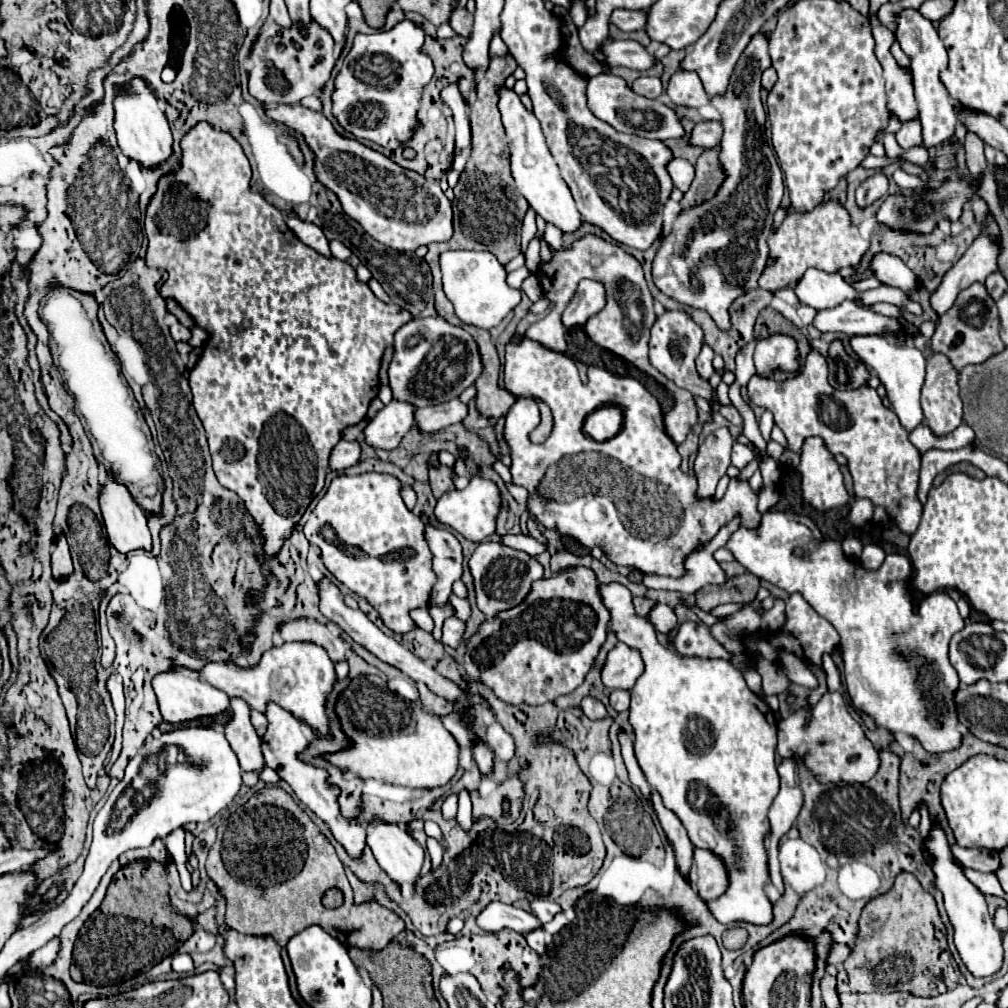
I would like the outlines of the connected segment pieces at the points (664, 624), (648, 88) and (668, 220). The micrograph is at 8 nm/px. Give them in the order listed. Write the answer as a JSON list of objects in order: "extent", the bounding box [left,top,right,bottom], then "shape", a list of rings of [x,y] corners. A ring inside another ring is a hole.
[{"extent":[649,604,677,634],"shape":[[[655,604],[649,612],[649,622],[655,626],[655,630],[663,634],[671,634],[677,628],[677,616],[675,612],[665,604]]]},{"extent":[631,76,663,98],"shape":[[[641,76],[633,82],[631,90],[639,96],[645,96],[645,98],[659,98],[663,88],[661,88],[661,80],[659,78],[651,78],[651,76]]]},{"extent":[663,187,683,233],"shape":[[[674,187],[669,200],[665,203],[665,208],[663,208],[663,219],[664,226],[663,232],[668,233],[671,229],[671,224],[673,224],[673,220],[675,219],[676,214],[679,212],[679,202],[683,197],[683,193],[676,187]]]}]

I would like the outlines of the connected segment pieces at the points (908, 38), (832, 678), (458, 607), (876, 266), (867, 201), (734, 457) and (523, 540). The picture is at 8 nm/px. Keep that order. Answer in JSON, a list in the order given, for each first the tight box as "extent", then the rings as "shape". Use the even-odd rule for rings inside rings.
[{"extent":[895,10,957,148],"shape":[[[903,10],[901,12],[899,28],[897,28],[895,36],[897,36],[903,52],[911,56],[915,96],[917,96],[917,104],[919,104],[919,112],[921,112],[921,124],[923,124],[921,146],[925,146],[925,148],[939,146],[955,134],[955,126],[957,126],[957,114],[953,110],[951,98],[939,80],[941,70],[947,66],[947,50],[941,44],[941,38],[939,38],[935,26],[929,20],[925,20],[917,10]]]},{"extent":[823,654,843,692],"shape":[[[825,654],[823,656],[823,669],[826,673],[828,691],[834,692],[841,690],[843,686],[841,677],[831,655]]]},{"extent":[449,594,471,620],"shape":[[[451,594],[449,602],[451,602],[453,608],[455,608],[455,616],[459,616],[461,620],[467,620],[467,618],[471,616],[471,606],[469,606],[467,600],[461,600],[461,598],[457,598],[455,594]]]},{"extent":[871,254,921,296],"shape":[[[877,254],[871,262],[871,268],[873,268],[877,280],[881,280],[887,286],[895,286],[895,288],[903,290],[909,296],[913,296],[921,290],[921,286],[917,282],[917,276],[897,256]]]},{"extent":[855,172,887,210],"shape":[[[875,172],[873,176],[869,176],[865,182],[861,182],[861,186],[855,192],[855,200],[857,206],[863,210],[867,206],[871,206],[875,200],[879,200],[881,196],[887,194],[887,178],[879,172]]]},{"extent":[731,442,755,468],"shape":[[[739,442],[733,444],[733,454],[731,454],[731,464],[733,464],[733,466],[745,468],[753,458],[755,458],[755,454],[753,454],[747,446],[743,446],[743,444],[739,444]]]},{"extent":[503,536,547,556],"shape":[[[503,536],[503,544],[513,548],[513,550],[521,550],[521,552],[527,552],[529,556],[539,556],[541,552],[547,550],[545,544],[537,542],[535,538],[531,536]]]}]

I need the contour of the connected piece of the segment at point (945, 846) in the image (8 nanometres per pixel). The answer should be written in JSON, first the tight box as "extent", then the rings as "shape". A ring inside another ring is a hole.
{"extent":[927,826,1003,978],"shape":[[[933,826],[931,830],[931,838],[927,840],[927,850],[933,854],[933,862],[931,868],[937,876],[935,884],[937,888],[943,892],[943,900],[945,900],[945,912],[953,924],[953,942],[955,948],[963,960],[963,964],[967,966],[967,970],[975,976],[975,978],[989,978],[993,974],[997,974],[1003,966],[1003,946],[1001,946],[1001,934],[997,932],[993,918],[987,910],[985,898],[983,894],[965,878],[963,870],[955,864],[955,858],[949,850],[949,842],[945,838],[945,832],[937,826]]]}

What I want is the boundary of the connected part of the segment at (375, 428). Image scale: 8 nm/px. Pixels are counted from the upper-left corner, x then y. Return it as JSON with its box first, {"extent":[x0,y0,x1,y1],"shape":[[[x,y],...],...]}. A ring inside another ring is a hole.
{"extent":[365,400,415,450],"shape":[[[391,400],[365,428],[365,440],[383,450],[399,446],[403,436],[415,424],[415,406],[403,400]]]}

